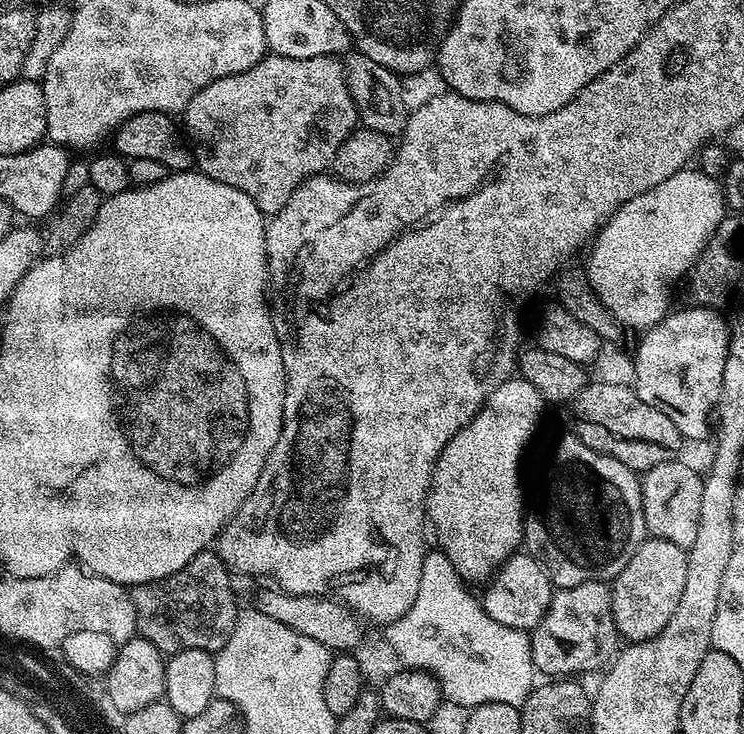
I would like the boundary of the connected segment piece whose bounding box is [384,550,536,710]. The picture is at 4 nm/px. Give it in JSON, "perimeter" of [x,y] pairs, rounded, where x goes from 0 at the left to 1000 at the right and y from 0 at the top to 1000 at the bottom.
{"perimeter":[[[574,751],[567,766],[567,792],[556,823],[540,842],[517,854],[517,873],[532,886],[547,911],[575,916],[585,922],[601,958],[605,955],[624,963],[624,967],[633,967],[653,956],[680,956],[699,966],[720,935],[714,865],[706,857],[676,853],[659,842],[649,822],[641,813],[638,816],[628,801],[595,752]]]}

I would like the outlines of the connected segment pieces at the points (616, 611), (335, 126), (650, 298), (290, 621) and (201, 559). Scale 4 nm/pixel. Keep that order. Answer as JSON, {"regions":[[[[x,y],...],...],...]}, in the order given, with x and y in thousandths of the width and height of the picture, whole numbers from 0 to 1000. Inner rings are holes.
{"regions":[[[[868,733],[852,749],[852,760],[821,792],[823,835],[828,860],[840,873],[859,875],[879,869],[901,847],[906,830],[911,827],[911,815],[922,800],[922,766],[925,755],[921,748],[880,733]]],[[[367,74],[356,75],[355,80],[348,82],[341,90],[336,90],[336,95],[328,95],[325,101],[309,101],[304,106],[293,106],[288,112],[282,112],[282,117],[266,123],[266,128],[261,128],[261,134],[255,134],[255,139],[249,144],[245,162],[247,162],[247,172],[245,166],[246,178],[253,178],[253,185],[258,189],[255,203],[261,214],[262,228],[293,248],[304,248],[304,253],[315,253],[315,259],[325,259],[325,264],[335,267],[347,281],[347,286],[356,292],[376,289],[379,281],[384,281],[384,275],[390,275],[390,270],[402,251],[440,236],[446,228],[449,210],[454,210],[454,199],[460,199],[460,193],[465,193],[465,188],[481,173],[476,134],[470,128],[468,113],[462,105],[462,89],[450,75],[422,79],[384,79]]],[[[935,226],[922,228],[879,259],[847,270],[815,301],[793,334],[788,369],[797,398],[843,448],[876,447],[898,431],[909,386],[930,369],[974,293],[969,247]]],[[[348,802],[341,815],[341,827],[359,841],[390,853],[398,862],[422,869],[425,875],[433,875],[444,886],[465,888],[480,884],[488,876],[489,858],[485,843],[472,830],[445,813],[395,811],[379,804]],[[487,872],[487,873],[485,873]]],[[[288,749],[267,752],[239,782],[228,782],[200,796],[184,796],[176,802],[183,838],[183,858],[195,872],[207,875],[222,891],[251,883],[294,888],[304,869],[315,864],[320,813],[309,801],[309,777]]]]}

